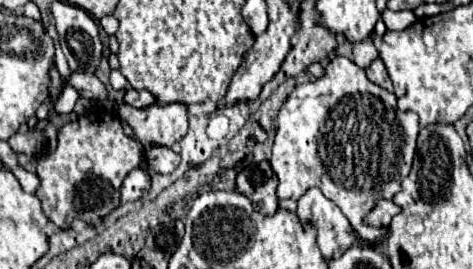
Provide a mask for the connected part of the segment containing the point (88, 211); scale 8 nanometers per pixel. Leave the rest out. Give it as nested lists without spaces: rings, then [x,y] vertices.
[[[91,113],[65,123],[57,135],[57,149],[49,155],[39,157],[37,175],[41,179],[41,187],[37,191],[37,197],[43,203],[43,213],[47,215],[49,221],[53,221],[61,229],[67,229],[73,219],[83,219],[89,225],[97,225],[101,217],[119,207],[119,187],[127,177],[127,173],[139,167],[139,163],[141,163],[141,147],[133,137],[127,137],[123,133],[119,117],[111,113]]]

